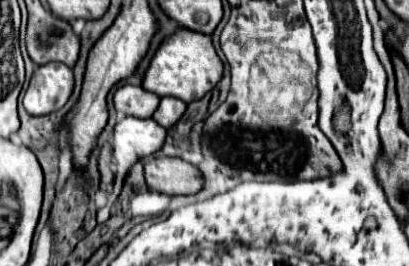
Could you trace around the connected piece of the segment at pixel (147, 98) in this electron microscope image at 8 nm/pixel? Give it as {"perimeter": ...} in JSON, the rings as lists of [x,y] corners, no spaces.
{"perimeter":[[[122,85],[114,93],[114,107],[118,117],[152,117],[160,103],[160,97],[142,89],[140,85]]]}

